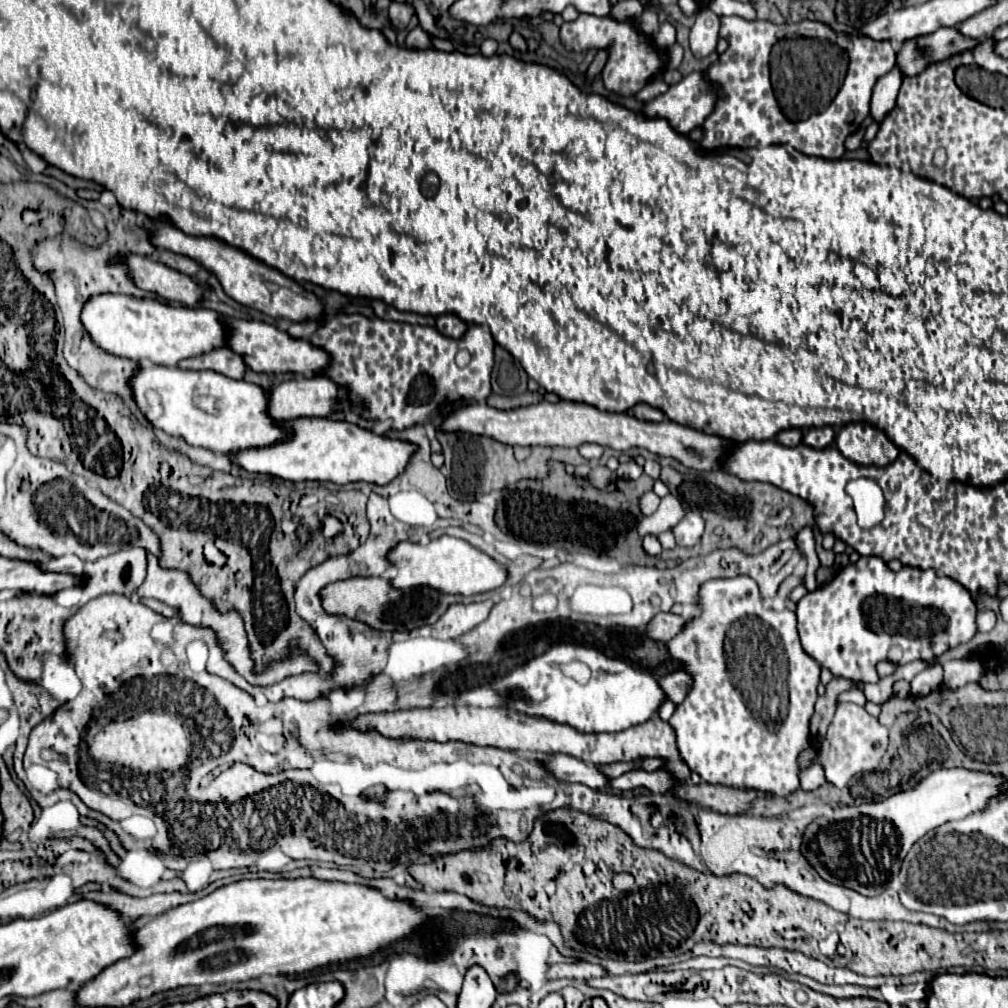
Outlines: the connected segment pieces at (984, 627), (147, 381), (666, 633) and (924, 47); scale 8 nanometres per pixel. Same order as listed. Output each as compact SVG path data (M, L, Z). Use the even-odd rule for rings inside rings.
M985 610L985 612L981 612L981 616L977 618L977 622L979 622L979 632L987 632L987 630L991 630L991 628L995 626L995 620L997 620L997 614L995 614L993 610Z
M141 361L140 365L141 370L135 374L131 384L141 412L155 428L181 436L191 446L201 446L221 454L275 446L289 440L281 422L269 414L269 392L265 388L209 370L193 372L177 366L144 364Z
M671 612L667 614L657 614L651 622L651 630L649 630L649 636L653 640L661 640L661 642L669 642L673 640L685 626L687 626L689 618L683 618L683 616L675 616Z
M941 28L935 34L919 36L911 42L905 42L897 52L897 64L905 76L915 76L931 62L939 62L963 50L971 50L977 44L979 40L963 38L957 28Z

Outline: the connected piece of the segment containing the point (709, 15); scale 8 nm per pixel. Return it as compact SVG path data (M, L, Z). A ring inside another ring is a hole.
M703 8L697 14L697 20L689 36L689 44L695 58L705 58L711 52L715 52L717 40L719 40L719 16L709 8Z

